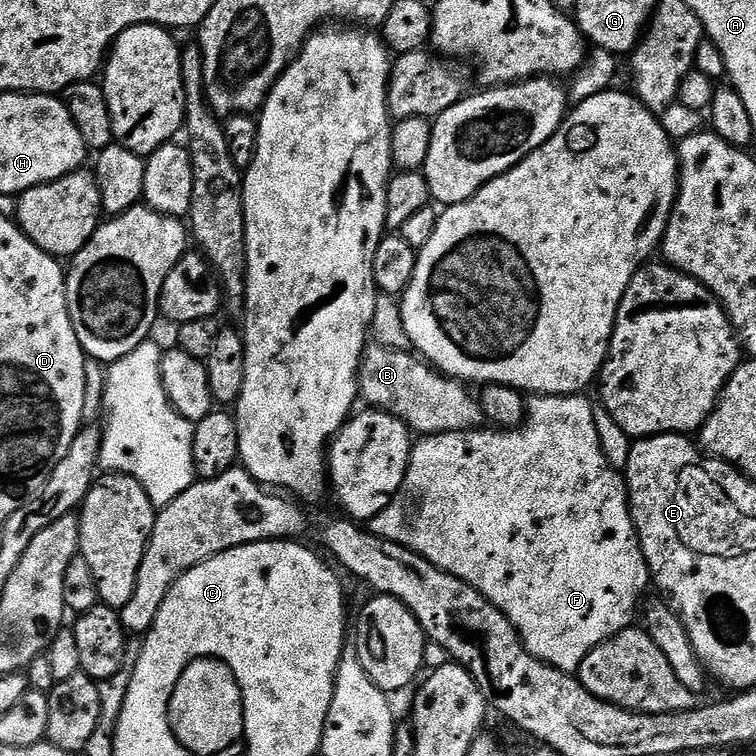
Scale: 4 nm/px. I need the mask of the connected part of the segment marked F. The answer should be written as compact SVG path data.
M533 395L527 401L528 415L518 428L497 430L492 426L481 426L470 432L447 432L433 436L420 436L412 445L410 462L404 479L403 495L392 501L382 514L367 521L368 531L378 538L389 540L395 544L417 552L426 558L438 570L466 582L471 588L477 588L484 597L506 618L520 635L520 641L543 664L554 666L569 674L579 673L582 662L590 650L597 648L604 640L609 640L623 628L633 623L632 611L640 600L640 595L650 588L648 563L640 549L640 540L636 536L636 523L632 520L632 510L628 503L628 486L619 471L612 469L608 456L604 453L604 444L600 441L600 428L596 425L596 412L587 400L587 395L574 396L538 396Z

